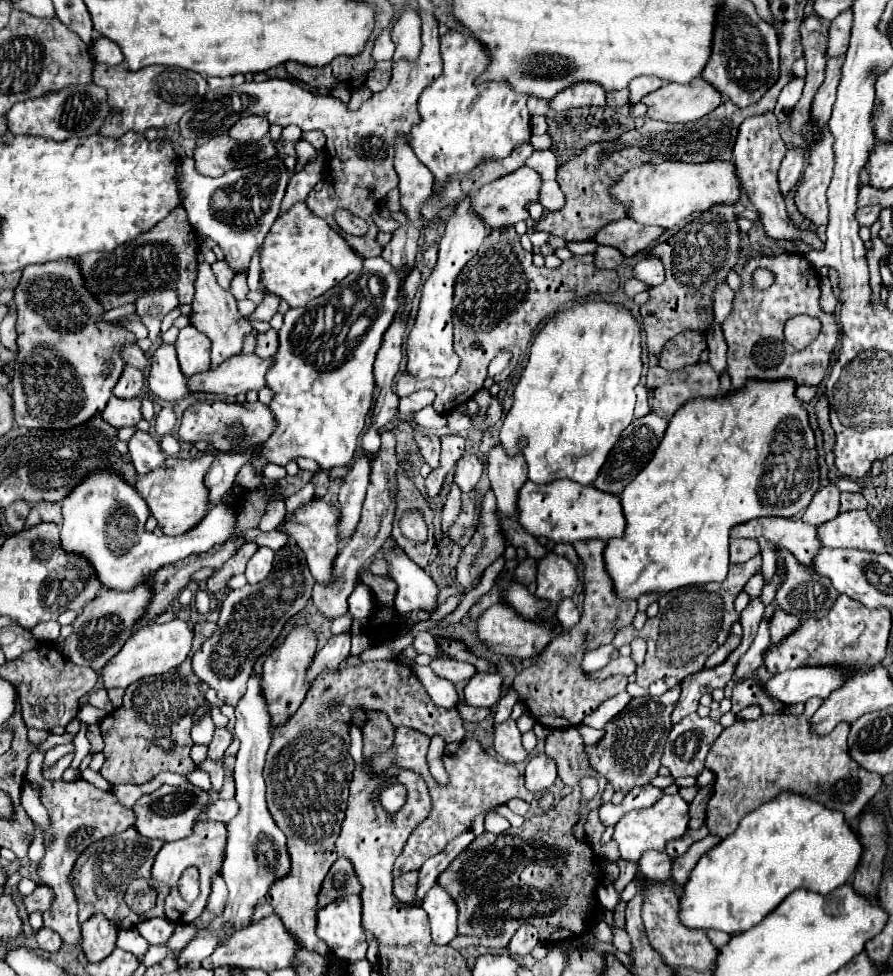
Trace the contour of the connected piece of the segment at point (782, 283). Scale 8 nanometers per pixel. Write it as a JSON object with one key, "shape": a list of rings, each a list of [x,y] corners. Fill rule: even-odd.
{"shape":[[[782,253],[778,257],[752,259],[744,267],[742,291],[736,293],[734,311],[722,325],[726,343],[728,343],[728,375],[736,391],[744,389],[748,379],[764,379],[764,381],[794,379],[798,385],[818,385],[824,379],[832,349],[840,339],[840,331],[832,315],[820,309],[818,285],[820,285],[818,275],[814,273],[806,257],[798,253],[790,253],[790,255]],[[758,267],[764,267],[774,273],[774,283],[762,291],[752,287],[752,273]],[[794,315],[810,315],[810,317],[822,319],[822,331],[818,339],[802,351],[796,351],[790,343],[786,343],[782,333],[786,319]]]}

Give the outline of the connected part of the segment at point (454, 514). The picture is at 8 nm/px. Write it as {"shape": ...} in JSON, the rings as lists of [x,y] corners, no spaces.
{"shape":[[[452,481],[450,485],[450,493],[446,497],[446,503],[442,507],[442,525],[440,525],[440,535],[448,535],[450,527],[456,523],[458,515],[460,515],[460,487],[456,485],[456,481]]]}

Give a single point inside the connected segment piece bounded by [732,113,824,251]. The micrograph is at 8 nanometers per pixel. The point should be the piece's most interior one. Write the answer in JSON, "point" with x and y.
{"point":[759,150]}

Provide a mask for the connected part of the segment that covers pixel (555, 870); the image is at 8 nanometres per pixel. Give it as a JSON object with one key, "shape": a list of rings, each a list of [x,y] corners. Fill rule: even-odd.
{"shape":[[[576,727],[552,729],[546,739],[546,753],[556,759],[560,779],[574,791],[550,811],[530,817],[522,827],[510,827],[500,835],[484,831],[438,877],[438,883],[444,885],[458,905],[458,935],[474,935],[484,947],[504,949],[522,923],[534,925],[544,943],[562,943],[588,931],[584,921],[594,913],[588,907],[588,899],[596,885],[592,879],[596,857],[584,839],[584,823],[588,813],[600,807],[600,793],[607,780],[592,771]],[[584,777],[594,777],[599,784],[598,795],[590,803],[582,803],[578,787]],[[488,929],[496,929],[500,935],[488,939]]]}

